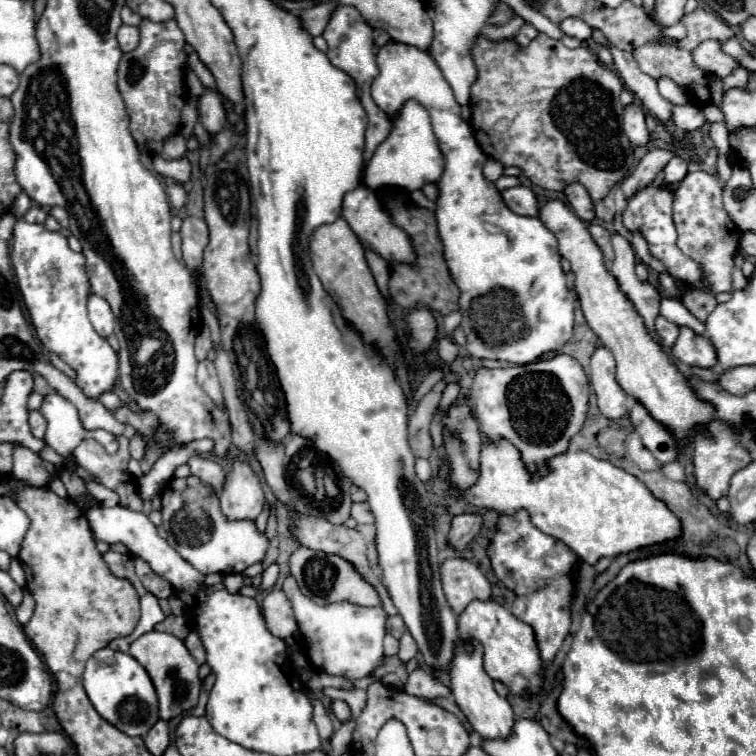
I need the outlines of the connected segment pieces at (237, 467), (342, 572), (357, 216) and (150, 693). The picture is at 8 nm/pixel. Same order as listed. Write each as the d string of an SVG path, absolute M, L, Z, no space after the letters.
M235 460L219 500L227 520L255 520L265 504L263 482L255 468L243 460Z
M299 546L291 554L289 568L291 568L291 576L299 584L299 590L307 598L317 602L317 604L333 604L333 602L347 600L347 602L357 604L357 606L381 606L381 600L379 600L375 588L369 586L361 578L361 574L355 570L355 566L349 564L347 560L343 560L341 556L325 554L325 552L315 552L315 550L309 550L305 546Z
M359 186L359 188L351 190L351 192L347 192L345 200L343 200L341 216L347 220L351 230L357 234L359 242L365 248L369 248L369 250L377 252L379 256L383 256L387 262L413 262L415 260L411 240L407 238L407 234L403 230L399 230L397 226L391 224L389 214L381 208L379 198L375 196L375 192L371 188Z
M111 648L97 650L87 660L83 672L83 686L99 716L127 736L145 736L147 730L151 730L151 726L159 720L153 682L145 668L125 652L115 652Z

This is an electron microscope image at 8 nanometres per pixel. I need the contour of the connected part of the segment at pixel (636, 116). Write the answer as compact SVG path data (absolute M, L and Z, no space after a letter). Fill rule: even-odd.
M631 102L623 110L623 132L633 146L645 146L649 142L649 132L645 128L645 112L637 102Z

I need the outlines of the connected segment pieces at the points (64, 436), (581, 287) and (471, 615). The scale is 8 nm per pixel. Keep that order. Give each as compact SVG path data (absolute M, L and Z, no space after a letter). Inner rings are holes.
M57 392L43 398L41 414L47 420L47 432L43 440L63 458L71 458L71 452L79 446L83 438L99 440L99 444L109 454L115 454L119 450L117 438L113 434L107 434L107 430L85 430L75 406L71 406L71 402L67 402Z
M551 200L551 202L547 202L547 204L541 208L539 218L541 218L541 222L555 234L555 238L557 238L557 242L559 242L559 254L571 262L571 270L575 272L575 290L577 290L577 294L579 294L581 310L583 310L583 314L585 314L585 320L587 320L587 324L589 324L589 328L599 336L599 340L603 342L603 346L613 352L613 356L615 356L615 360L617 360L617 376L615 376L615 378L617 378L619 386L621 386L629 396L637 398L637 400L651 412L651 416L653 416L657 422L665 424L677 440L683 440L685 436L693 434L693 430L695 430L697 424L707 424L709 420L713 420L713 418L715 418L713 406L707 404L707 402L703 402L703 400L699 400L699 398L693 394L691 386L687 384L685 374L677 368L677 364L671 360L671 356L647 334L647 330L645 330L645 326L643 326L643 320L641 320L639 314L635 312L633 304L631 304L631 302L627 300L627 296L619 290L617 280L607 272L607 268L605 268L605 264L603 264L603 254L601 254L599 246L597 246L595 240L593 240L591 234L589 234L587 224L585 224L567 204L563 204L561 200Z
M475 600L459 614L459 638L463 640L467 652L473 650L473 642L483 646L485 672L503 682L511 692L521 696L531 696L539 692L541 686L541 660L535 644L533 628L521 620L517 620L505 606L493 600Z

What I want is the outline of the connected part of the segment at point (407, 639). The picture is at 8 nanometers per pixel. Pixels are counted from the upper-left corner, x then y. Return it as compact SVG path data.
M405 632L403 636L401 636L401 640L399 640L399 660L403 662L403 664L407 664L411 658L415 658L417 656L417 644L415 644L415 640L411 638L411 634L409 632Z

